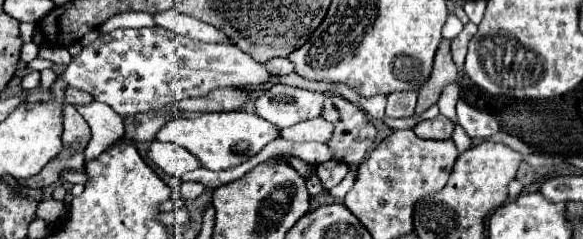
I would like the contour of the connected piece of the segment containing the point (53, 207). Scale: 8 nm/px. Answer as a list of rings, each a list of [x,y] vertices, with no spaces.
[[[43,200],[37,208],[37,218],[43,218],[45,222],[61,222],[67,216],[67,206],[57,200]]]

